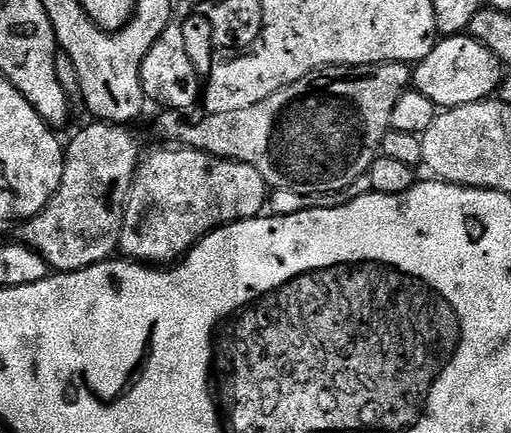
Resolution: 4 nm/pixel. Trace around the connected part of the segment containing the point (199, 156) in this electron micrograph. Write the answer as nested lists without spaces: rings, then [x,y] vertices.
[[[167,148],[155,150],[144,157],[135,176],[131,191],[130,209],[123,218],[119,233],[119,250],[128,259],[140,264],[175,264],[196,246],[206,234],[231,222],[243,222],[247,218],[258,218],[264,213],[269,202],[267,181],[249,164],[233,162],[230,158],[215,158],[200,150]]]

